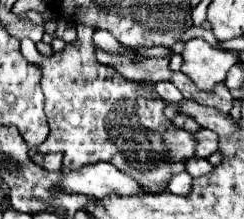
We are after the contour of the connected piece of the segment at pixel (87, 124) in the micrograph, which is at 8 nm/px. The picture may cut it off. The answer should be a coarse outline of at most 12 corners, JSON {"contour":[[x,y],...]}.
{"contour":[[93,27],[43,57],[49,137],[65,167],[109,161],[147,193],[193,157],[165,103],[95,61]]}

